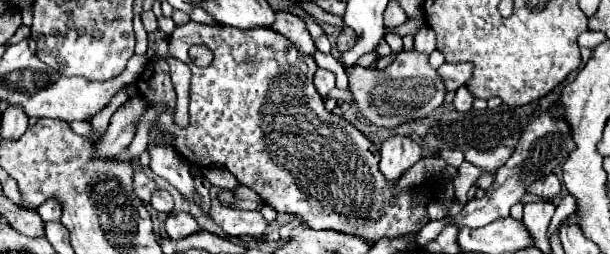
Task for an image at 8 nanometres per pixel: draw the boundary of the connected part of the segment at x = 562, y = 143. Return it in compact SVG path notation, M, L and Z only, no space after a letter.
M552 109L544 111L540 117L536 117L528 125L528 129L524 129L520 141L514 147L512 157L496 171L496 179L494 179L492 187L486 191L486 195L482 199L470 199L464 205L460 215L450 217L450 223L456 223L458 227L464 227L464 225L466 227L484 227L496 219L508 217L510 207L522 201L528 185L554 173L554 169L568 159L568 153L572 153L574 147L576 147L576 143L572 141L572 129L568 129L568 121L564 121L562 117L556 117L552 113Z

